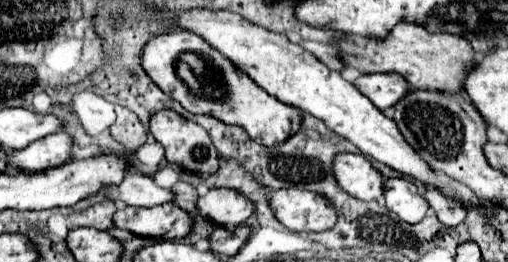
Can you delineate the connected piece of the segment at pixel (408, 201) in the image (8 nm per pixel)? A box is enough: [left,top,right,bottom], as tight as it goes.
[384,178,428,224]

